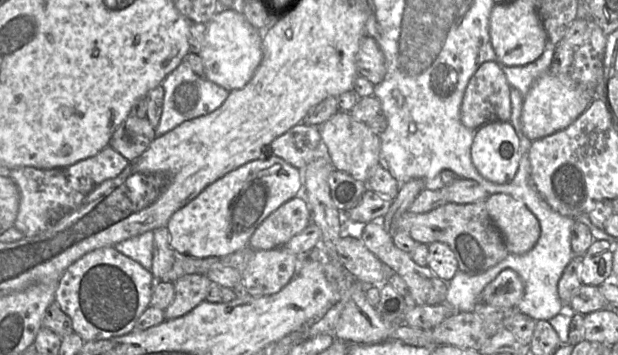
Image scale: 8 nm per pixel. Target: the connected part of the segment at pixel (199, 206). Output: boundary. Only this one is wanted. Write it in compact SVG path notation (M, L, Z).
M266 152L265 156L247 162L209 184L194 199L177 210L166 224L170 245L176 254L190 257L228 257L244 248L259 224L293 197L303 197L303 173L282 158Z

